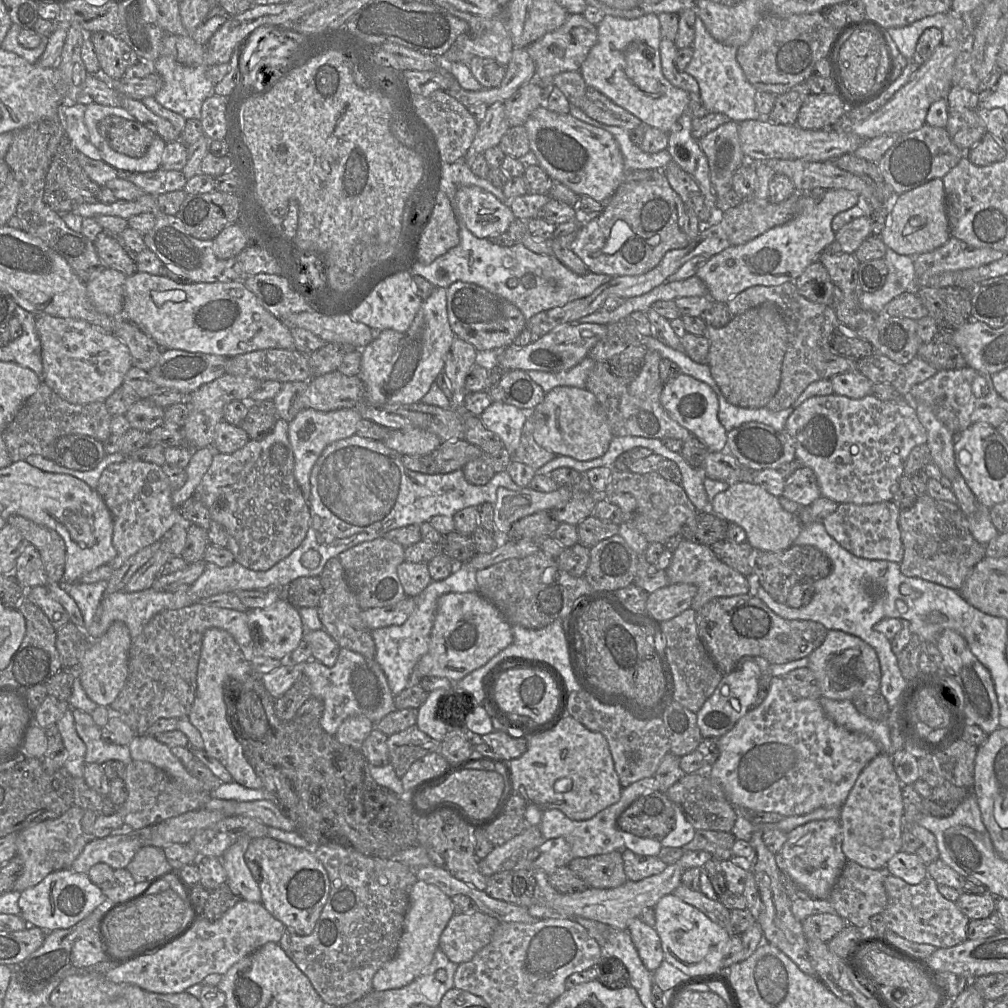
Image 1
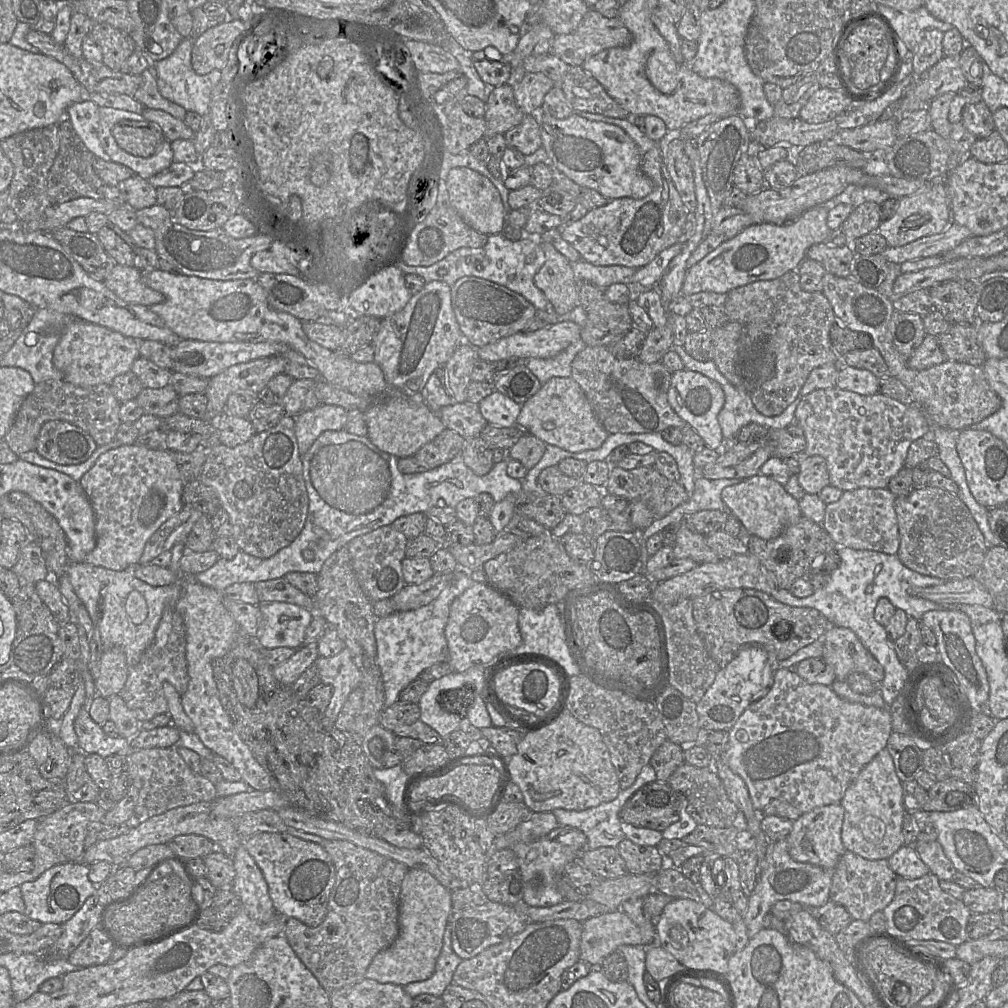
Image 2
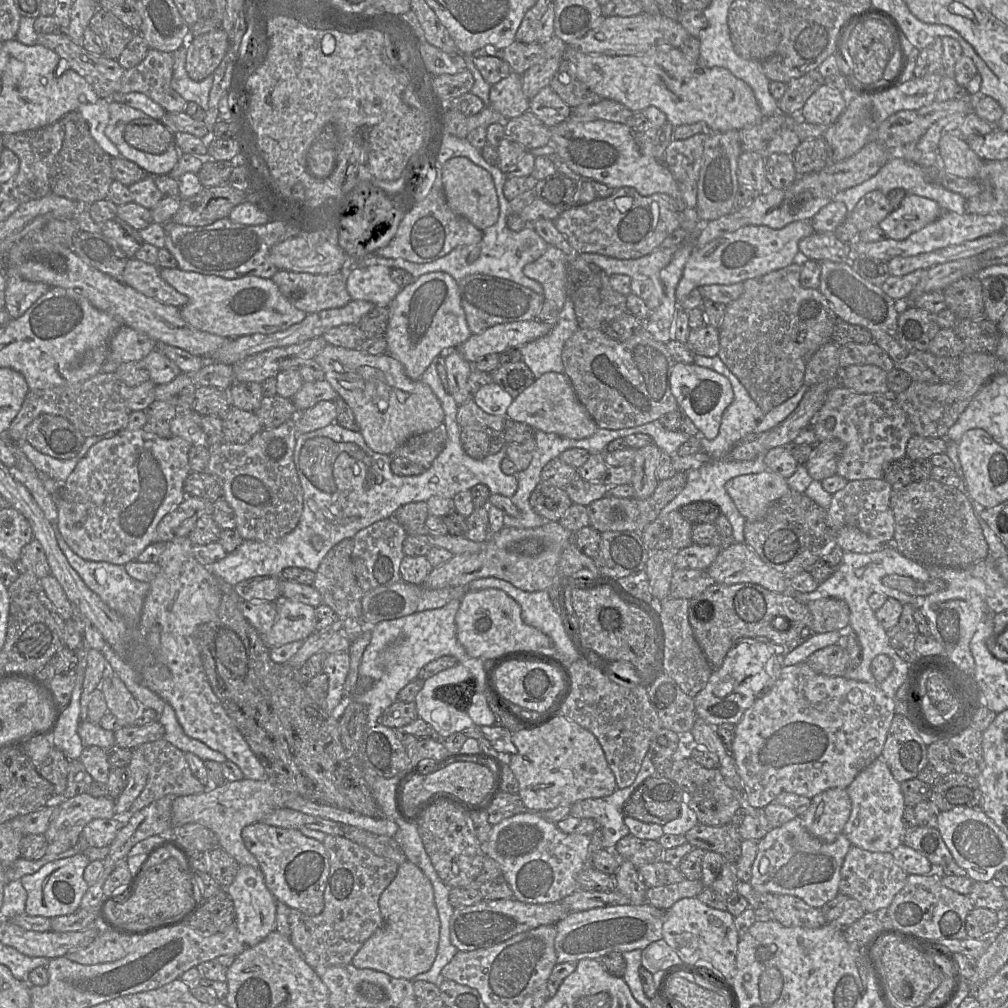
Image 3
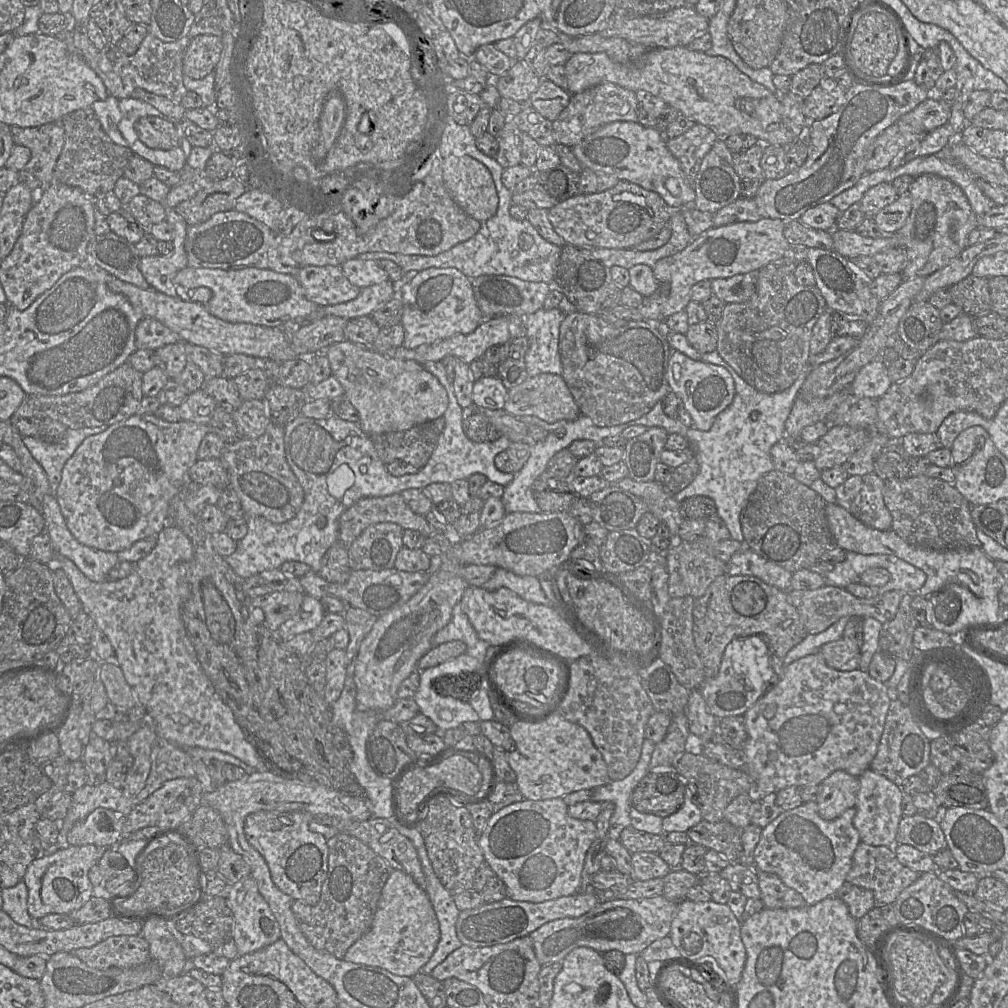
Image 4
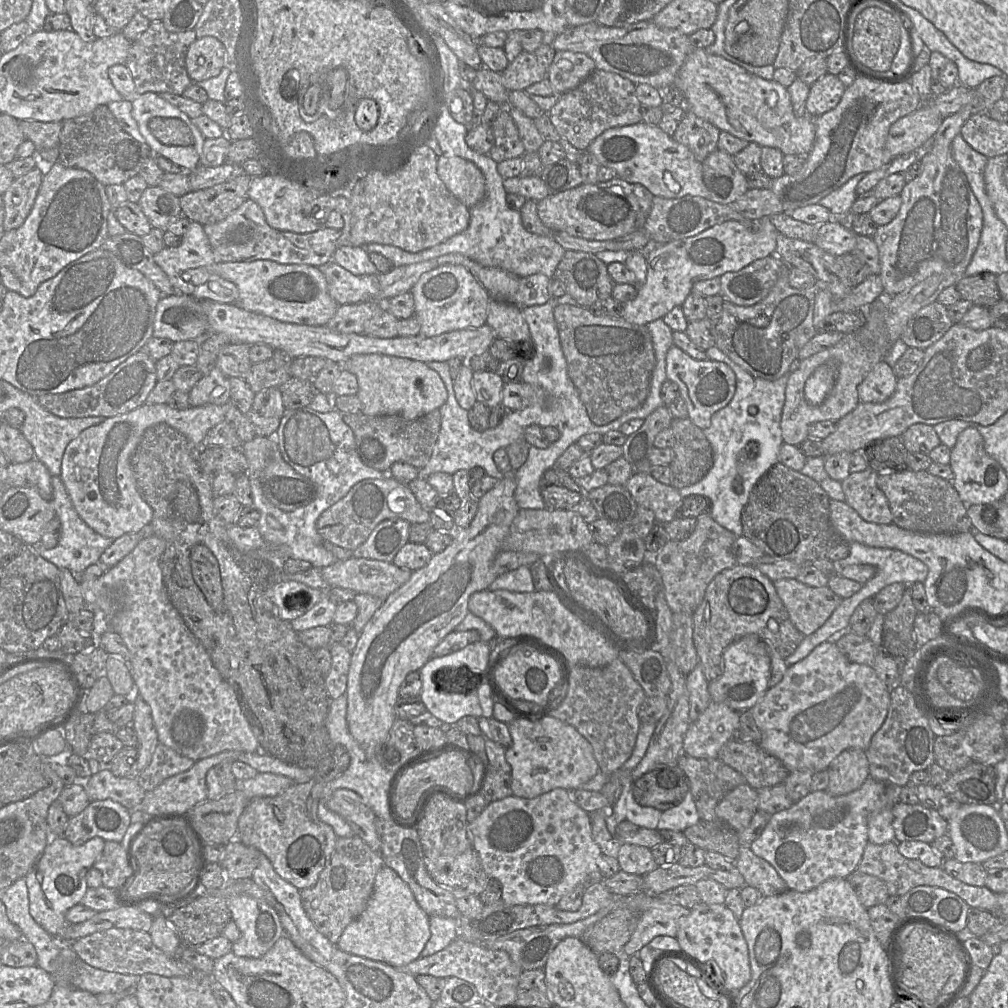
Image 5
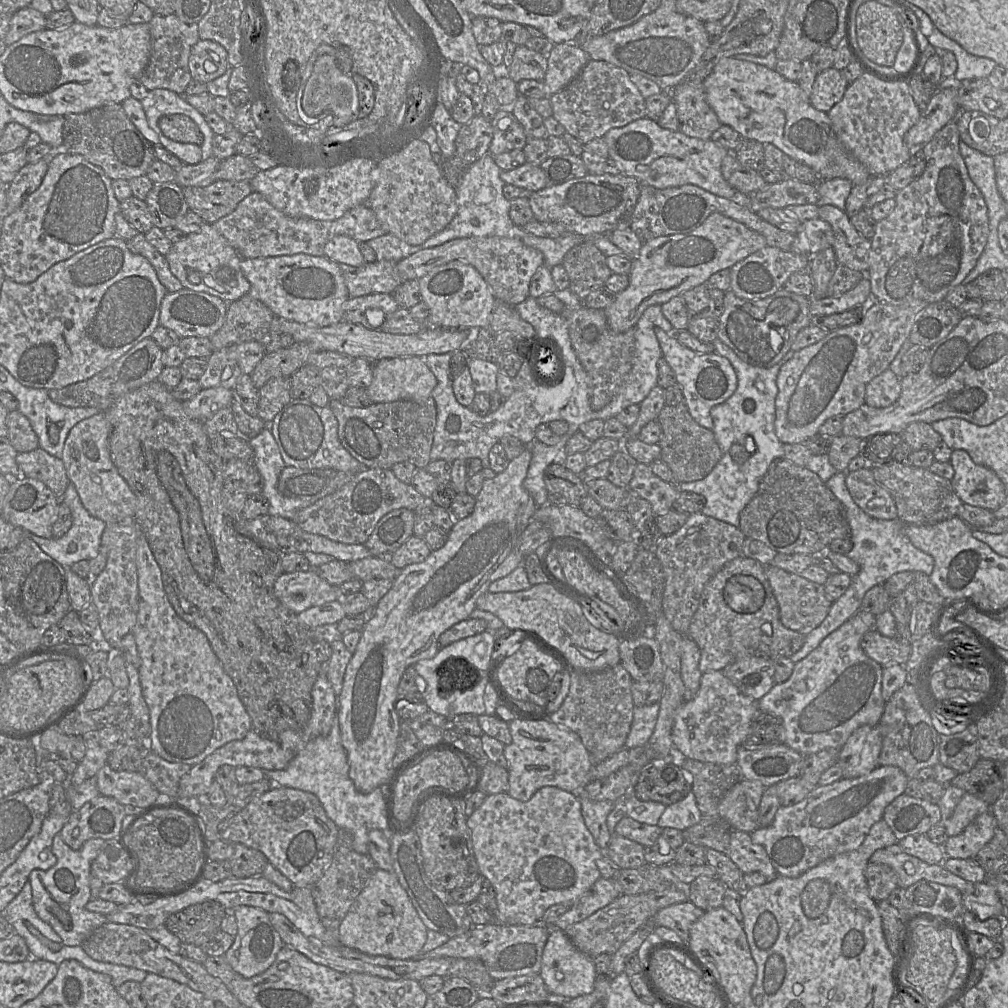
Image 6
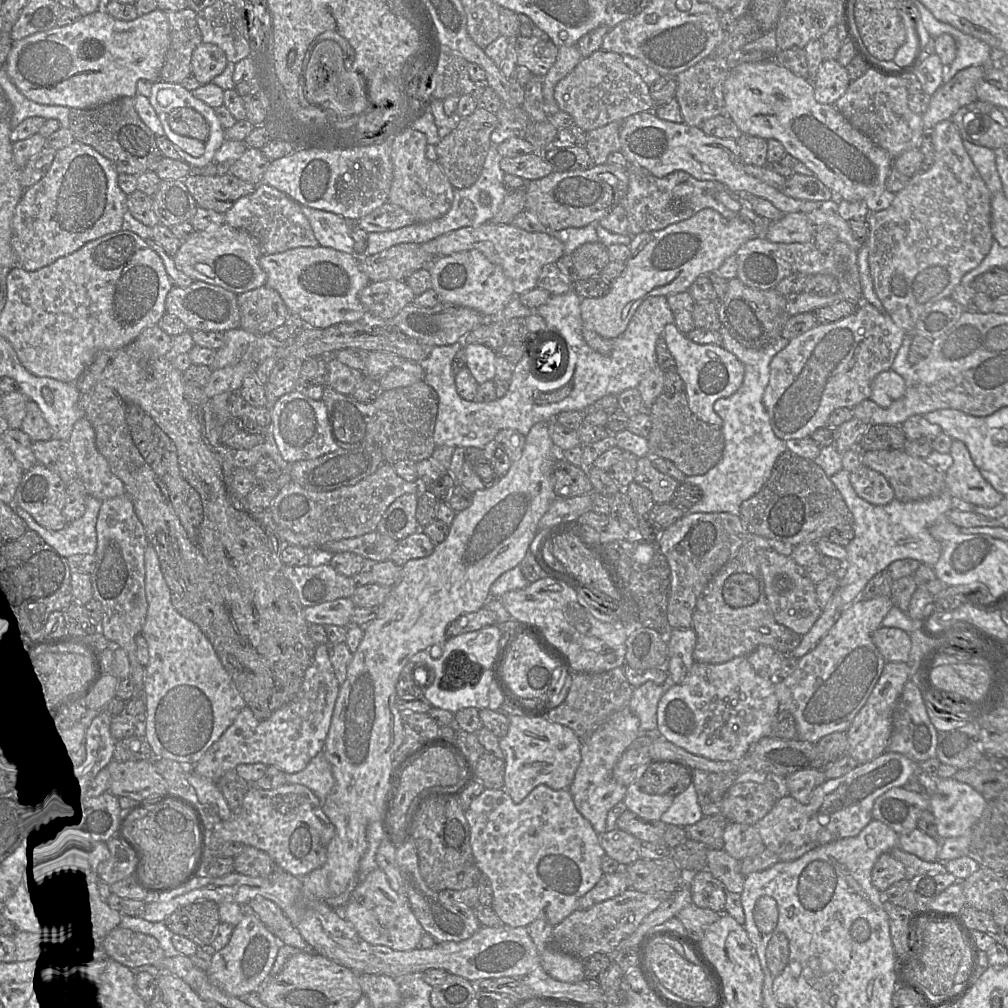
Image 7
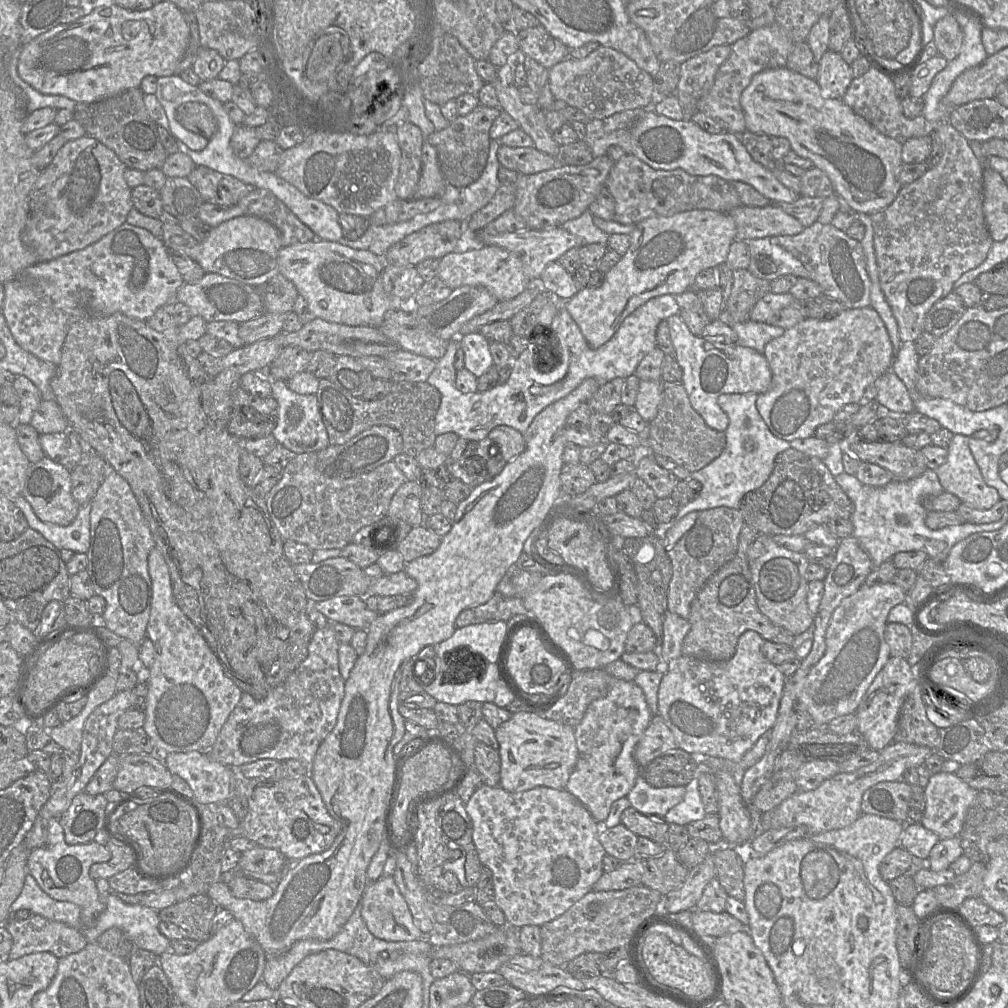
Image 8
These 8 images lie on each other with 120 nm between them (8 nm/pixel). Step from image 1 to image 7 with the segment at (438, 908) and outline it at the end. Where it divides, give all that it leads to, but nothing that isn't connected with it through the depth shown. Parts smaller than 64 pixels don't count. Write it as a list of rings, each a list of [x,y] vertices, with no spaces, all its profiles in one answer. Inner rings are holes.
[[[380,868],[360,879],[341,913],[358,935],[373,945],[382,945],[397,951],[410,951],[418,947],[424,934],[410,908],[407,896],[401,896],[393,890],[386,874]]]

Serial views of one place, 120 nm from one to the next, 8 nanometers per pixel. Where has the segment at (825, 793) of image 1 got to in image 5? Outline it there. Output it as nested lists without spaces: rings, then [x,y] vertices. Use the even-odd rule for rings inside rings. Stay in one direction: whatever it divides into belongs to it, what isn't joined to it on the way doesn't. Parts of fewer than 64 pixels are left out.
[[[829,640],[815,647],[809,655],[797,663],[790,665],[782,680],[770,687],[764,696],[750,709],[751,714],[759,727],[762,737],[759,741],[761,748],[768,754],[779,759],[789,772],[809,769],[813,772],[826,770],[830,763],[844,750],[856,748],[866,751],[869,748],[873,735],[884,723],[890,705],[890,688],[877,676],[872,666],[851,662],[839,650],[834,640]]]

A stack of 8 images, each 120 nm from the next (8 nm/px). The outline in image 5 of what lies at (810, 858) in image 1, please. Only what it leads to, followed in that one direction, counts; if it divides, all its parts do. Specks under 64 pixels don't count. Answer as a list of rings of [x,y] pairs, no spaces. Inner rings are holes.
[[[851,748],[841,752],[827,768],[829,783],[826,791],[833,796],[859,789],[869,776],[866,751]]]

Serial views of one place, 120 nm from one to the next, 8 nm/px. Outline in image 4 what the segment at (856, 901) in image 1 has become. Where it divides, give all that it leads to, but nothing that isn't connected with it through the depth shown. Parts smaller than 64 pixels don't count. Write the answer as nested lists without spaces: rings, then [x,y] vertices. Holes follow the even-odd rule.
[[[862,841],[857,846],[852,866],[845,881],[857,887],[872,891],[876,906],[894,903],[899,894],[910,886],[920,873],[902,865],[896,858],[894,847],[871,846]]]

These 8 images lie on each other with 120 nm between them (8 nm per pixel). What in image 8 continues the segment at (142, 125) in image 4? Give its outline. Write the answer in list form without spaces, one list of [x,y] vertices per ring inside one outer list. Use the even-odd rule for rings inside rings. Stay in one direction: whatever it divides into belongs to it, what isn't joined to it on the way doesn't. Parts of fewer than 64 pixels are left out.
[[[187,102],[181,104],[175,113],[177,122],[186,130],[210,140],[218,130],[218,120],[203,103]]]

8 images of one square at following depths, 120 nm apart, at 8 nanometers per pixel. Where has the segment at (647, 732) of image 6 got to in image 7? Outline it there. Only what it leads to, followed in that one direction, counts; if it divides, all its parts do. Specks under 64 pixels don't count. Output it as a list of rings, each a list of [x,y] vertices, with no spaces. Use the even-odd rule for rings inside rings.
[[[647,681],[633,689],[629,708],[639,719],[640,734],[657,729],[658,702],[667,686]]]

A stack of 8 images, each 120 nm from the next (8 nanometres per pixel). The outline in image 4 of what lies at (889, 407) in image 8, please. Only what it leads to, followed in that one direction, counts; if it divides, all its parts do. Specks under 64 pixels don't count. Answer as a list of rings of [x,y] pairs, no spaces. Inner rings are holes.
[[[878,359],[860,369],[850,385],[850,392],[861,398],[879,399],[892,384],[888,366]]]

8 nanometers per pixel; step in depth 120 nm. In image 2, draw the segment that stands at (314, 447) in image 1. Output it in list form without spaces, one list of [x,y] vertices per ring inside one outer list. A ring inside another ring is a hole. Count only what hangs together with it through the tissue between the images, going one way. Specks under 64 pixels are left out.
[[[320,404],[295,417],[295,436],[301,456],[322,432],[344,430],[346,422],[347,410],[330,404]]]

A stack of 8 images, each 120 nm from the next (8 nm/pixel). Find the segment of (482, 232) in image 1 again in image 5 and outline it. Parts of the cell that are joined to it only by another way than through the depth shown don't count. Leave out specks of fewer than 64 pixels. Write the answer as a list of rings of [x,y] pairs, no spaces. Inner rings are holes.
[[[442,155],[437,158],[437,174],[447,189],[467,208],[478,204],[486,195],[484,175],[469,160]]]

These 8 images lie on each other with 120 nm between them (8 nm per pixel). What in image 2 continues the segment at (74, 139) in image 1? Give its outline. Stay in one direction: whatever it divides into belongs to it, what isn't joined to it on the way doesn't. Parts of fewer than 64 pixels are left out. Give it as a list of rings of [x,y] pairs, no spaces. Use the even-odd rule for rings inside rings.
[[[83,100],[69,106],[64,118],[68,118],[75,131],[96,157],[111,161],[98,138],[99,106],[91,100]]]

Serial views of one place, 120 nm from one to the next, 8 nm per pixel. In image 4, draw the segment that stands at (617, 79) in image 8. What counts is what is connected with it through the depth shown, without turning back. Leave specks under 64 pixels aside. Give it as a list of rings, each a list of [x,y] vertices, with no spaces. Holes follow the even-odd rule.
[[[606,82],[571,95],[569,104],[552,122],[556,144],[573,147],[599,127],[616,121],[638,122],[639,94]]]

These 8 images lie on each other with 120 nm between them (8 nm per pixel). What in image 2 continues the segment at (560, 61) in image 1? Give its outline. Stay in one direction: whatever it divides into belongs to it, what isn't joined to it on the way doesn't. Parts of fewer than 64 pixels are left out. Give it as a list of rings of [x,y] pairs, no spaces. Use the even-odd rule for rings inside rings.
[[[590,9],[576,30],[555,35],[551,53],[568,65],[581,66],[595,54],[613,47],[627,46],[632,35],[619,18],[606,18]]]

